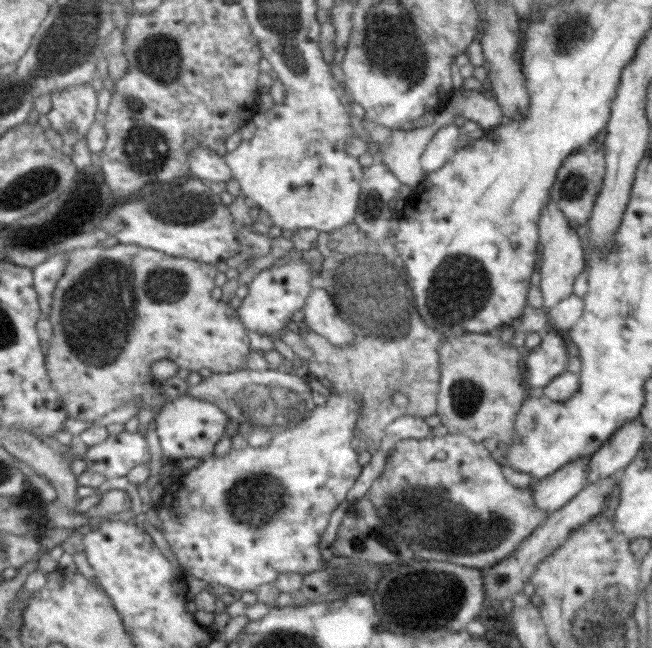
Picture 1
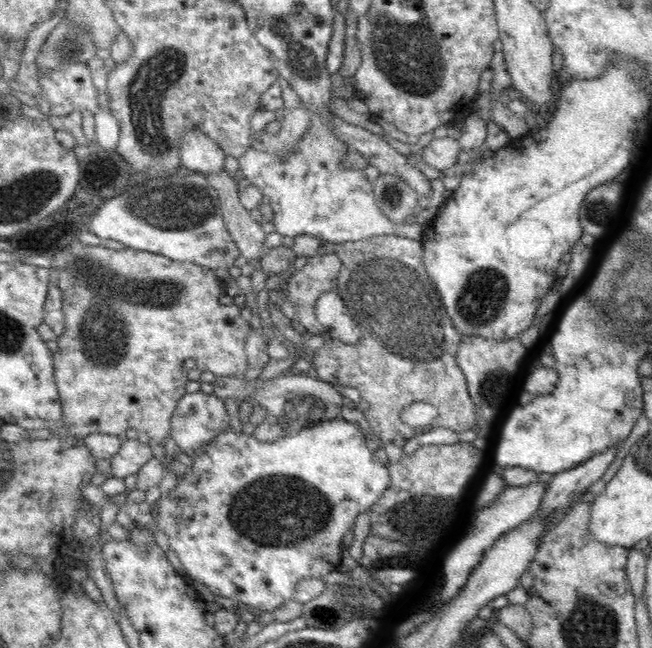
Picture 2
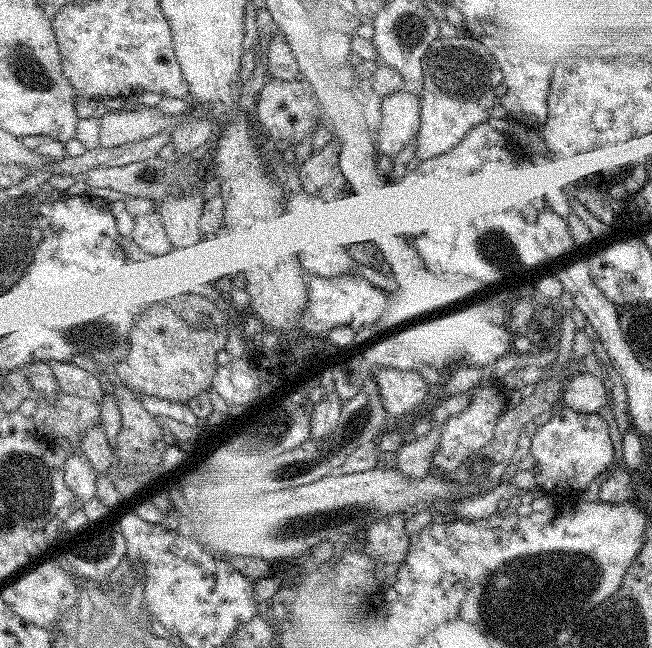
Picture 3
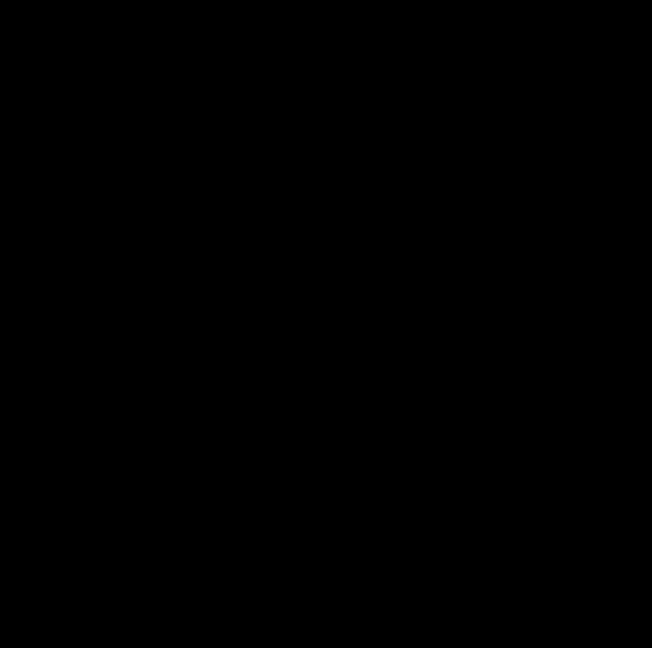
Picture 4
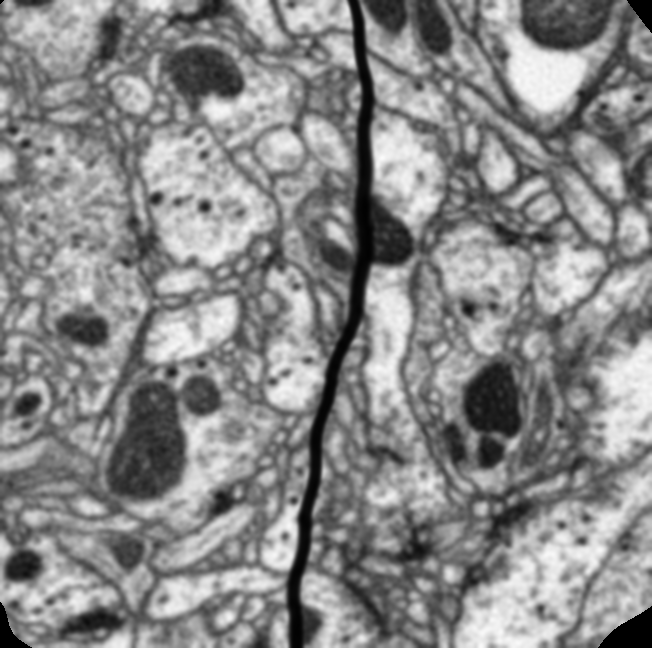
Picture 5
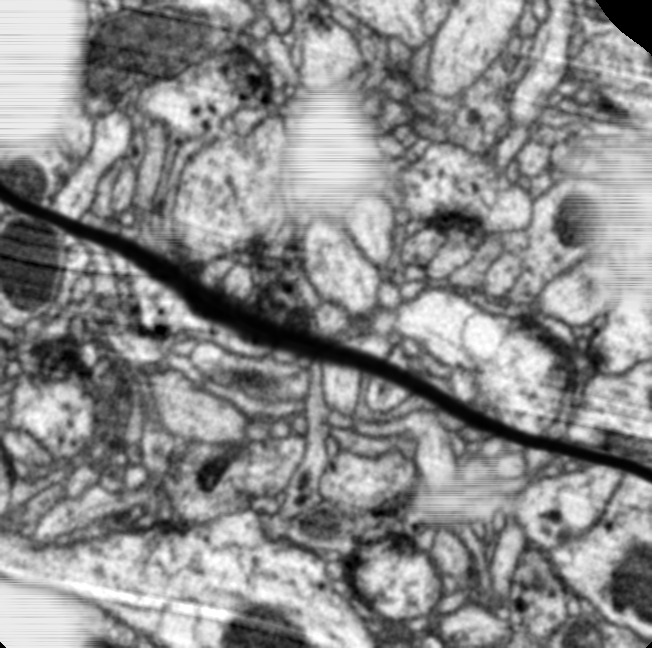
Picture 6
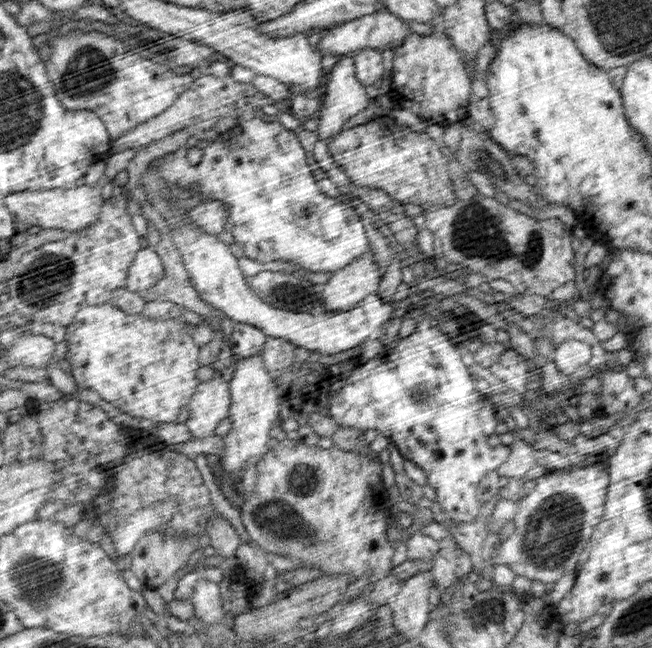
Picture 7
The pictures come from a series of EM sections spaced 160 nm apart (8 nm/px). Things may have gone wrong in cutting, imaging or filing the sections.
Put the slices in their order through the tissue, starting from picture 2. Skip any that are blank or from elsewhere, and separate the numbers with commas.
2, 1, 5, 7, 6, 3

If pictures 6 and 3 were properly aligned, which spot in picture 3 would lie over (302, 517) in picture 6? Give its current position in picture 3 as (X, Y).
(463, 490)

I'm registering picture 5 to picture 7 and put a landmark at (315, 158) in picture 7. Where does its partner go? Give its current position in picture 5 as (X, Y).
(435, 216)

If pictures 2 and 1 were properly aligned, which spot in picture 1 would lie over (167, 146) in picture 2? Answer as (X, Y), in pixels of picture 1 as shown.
(161, 143)

